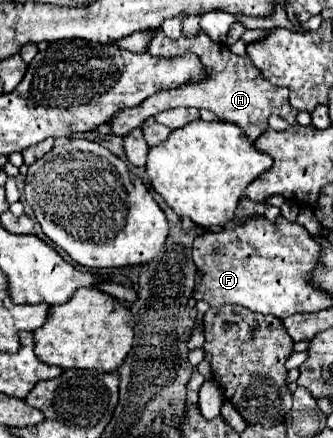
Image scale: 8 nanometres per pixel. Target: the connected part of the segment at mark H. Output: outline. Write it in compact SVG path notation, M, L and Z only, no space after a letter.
M158 28L154 32L154 38L152 38L148 50L154 56L168 56L168 58L184 54L184 52L194 52L202 58L202 64L206 66L208 76L200 84L188 84L188 86L182 86L182 88L176 88L176 90L158 92L158 94L146 98L136 108L120 110L112 118L112 130L114 130L116 136L128 136L134 128L140 128L146 118L156 116L158 112L164 112L164 110L170 110L170 108L178 108L178 106L208 108L218 118L238 124L246 132L248 140L252 140L252 142L258 140L268 130L268 116L270 114L278 114L288 124L296 124L298 112L294 112L294 108L290 108L290 104L288 104L288 88L278 88L278 86L272 86L270 82L266 82L262 78L262 74L252 66L248 56L232 54L228 50L228 46L210 40L210 36L206 36L206 32L200 30L196 36L180 36L178 40L170 40L162 32L162 28Z

